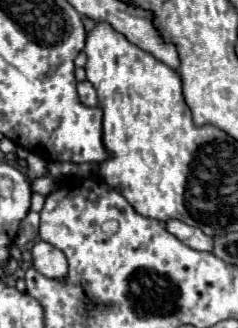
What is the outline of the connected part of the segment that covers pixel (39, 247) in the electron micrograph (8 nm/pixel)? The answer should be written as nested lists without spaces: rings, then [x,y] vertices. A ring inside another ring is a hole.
[[[38,241],[32,247],[32,263],[38,273],[42,273],[48,279],[58,279],[64,281],[68,273],[68,263],[64,259],[64,253],[56,247],[52,247],[46,241]]]

